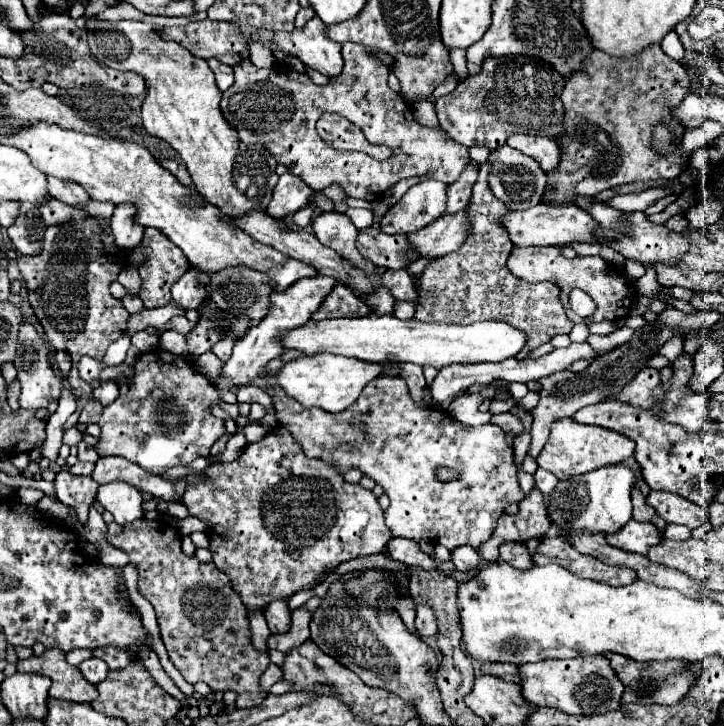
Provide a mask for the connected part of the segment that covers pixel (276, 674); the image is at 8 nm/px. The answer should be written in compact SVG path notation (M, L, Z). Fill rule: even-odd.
M271 663L271 665L267 667L267 671L265 671L265 673L261 675L261 679L259 679L259 689L261 689L263 693L269 693L271 685L275 685L279 679L281 679L281 669Z

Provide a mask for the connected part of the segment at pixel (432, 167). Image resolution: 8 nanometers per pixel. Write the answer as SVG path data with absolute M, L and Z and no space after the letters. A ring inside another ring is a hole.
M355 43L343 45L343 59L345 59L343 71L341 71L341 75L331 77L327 85L315 85L307 75L293 73L283 67L277 67L277 73L273 69L257 69L249 61L249 51L241 51L239 55L243 59L239 65L233 67L235 83L223 93L223 99L221 99L221 111L223 111L225 119L229 121L231 127L237 129L243 143L257 143L257 145L267 147L267 151L277 159L277 163L285 165L293 175L301 177L313 191L323 191L325 187L337 183L339 187L345 189L345 193L349 197L377 201L383 197L383 193L387 189L391 189L401 179L409 179L409 177L431 175L433 179L437 179L445 185L451 185L459 179L461 171L469 163L467 147L453 143L453 139L443 129L429 129L429 127L419 125L415 119L411 119L405 99L401 95L397 95L395 91L391 91L387 85L389 69L377 57L369 55L363 45L355 45ZM327 111L341 113L343 117L347 117L353 125L357 125L363 131L365 139L371 145L389 147L391 157L385 161L377 161L377 159L369 157L367 153L337 151L337 149L329 147L315 131L317 119Z

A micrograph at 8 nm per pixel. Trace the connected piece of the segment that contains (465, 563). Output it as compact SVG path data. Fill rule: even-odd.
M463 545L463 547L457 547L455 551L451 551L451 561L455 563L457 571L463 571L463 573L465 573L465 571L469 571L469 569L479 567L481 557L479 557L479 553L477 553L473 547Z

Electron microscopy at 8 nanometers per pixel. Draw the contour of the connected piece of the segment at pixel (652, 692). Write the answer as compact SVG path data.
M609 653L605 657L609 659L611 669L617 673L617 677L621 679L621 683L625 687L623 703L645 705L645 699L647 699L649 703L657 703L657 705L675 705L687 695L691 685L697 681L695 675L691 675L685 669L685 663L677 661L677 659L653 661L653 663L637 663L633 659L625 659L623 655L617 655L617 653Z

